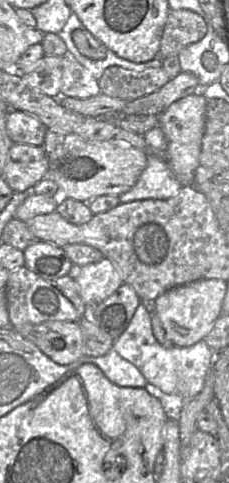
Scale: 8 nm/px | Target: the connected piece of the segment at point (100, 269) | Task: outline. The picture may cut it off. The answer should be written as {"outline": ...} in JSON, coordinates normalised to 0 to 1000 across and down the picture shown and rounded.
{"outline":[[[480,538],[328,551],[306,567],[349,596],[349,613],[380,634],[406,634],[485,613],[537,582]]]}

